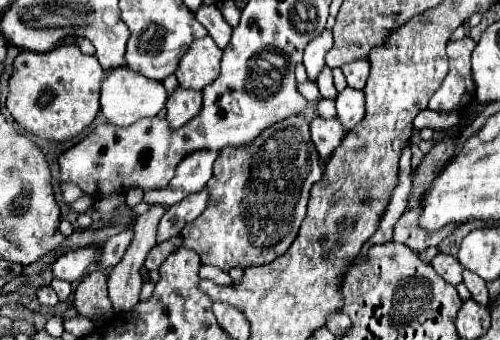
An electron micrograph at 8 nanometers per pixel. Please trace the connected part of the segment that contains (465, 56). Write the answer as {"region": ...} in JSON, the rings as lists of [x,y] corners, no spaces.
{"region":[[[468,36],[448,42],[450,70],[442,82],[442,88],[438,88],[430,98],[430,110],[442,114],[460,112],[474,98],[474,82],[470,76],[470,54],[474,46],[476,42]]]}

